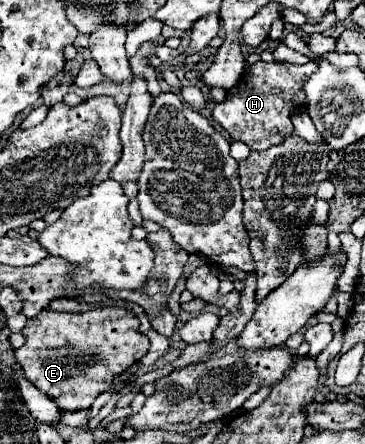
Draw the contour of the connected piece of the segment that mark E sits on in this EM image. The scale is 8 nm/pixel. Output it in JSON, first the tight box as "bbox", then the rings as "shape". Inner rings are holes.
{"bbox":[16,306,150,410],"shape":[[[104,306],[82,314],[68,314],[68,312],[54,312],[54,310],[42,310],[38,316],[30,318],[24,326],[22,334],[26,336],[26,344],[16,350],[16,360],[20,368],[24,370],[24,376],[46,396],[50,396],[60,410],[88,410],[94,402],[94,398],[108,390],[114,376],[122,374],[126,368],[136,364],[142,356],[146,356],[150,348],[150,340],[146,334],[140,332],[140,320],[136,314]]]}

